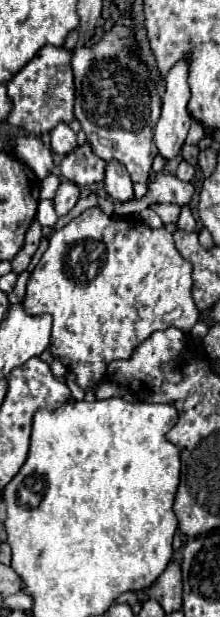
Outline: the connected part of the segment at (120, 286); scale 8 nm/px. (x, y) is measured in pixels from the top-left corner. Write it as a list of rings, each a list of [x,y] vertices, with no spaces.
[[[91,207],[91,209],[83,211],[79,217],[75,217],[73,221],[69,221],[63,229],[59,229],[59,231],[53,233],[53,237],[49,239],[47,251],[43,253],[41,261],[37,263],[37,267],[33,269],[33,273],[31,273],[31,277],[29,277],[27,295],[25,295],[25,299],[23,299],[23,307],[25,307],[25,311],[27,311],[29,315],[43,315],[43,313],[53,315],[51,353],[57,355],[67,369],[73,369],[73,373],[77,375],[77,383],[87,391],[89,387],[93,387],[95,383],[99,383],[99,381],[105,377],[105,369],[107,369],[107,365],[109,365],[111,361],[115,361],[115,359],[127,359],[127,357],[131,355],[131,351],[133,351],[139,343],[143,343],[145,339],[149,339],[155,331],[169,329],[171,325],[177,327],[177,329],[181,329],[183,333],[189,333],[189,331],[193,329],[193,325],[199,321],[199,311],[197,311],[197,307],[195,307],[195,303],[193,303],[193,299],[191,299],[191,285],[193,285],[193,281],[191,281],[191,271],[193,271],[191,263],[185,261],[185,259],[179,255],[179,251],[177,251],[175,245],[173,245],[173,235],[167,233],[165,229],[151,229],[151,227],[147,227],[147,225],[141,223],[141,221],[137,221],[137,225],[135,225],[135,223],[131,223],[131,221],[113,219],[113,217],[107,217],[101,209]]]

